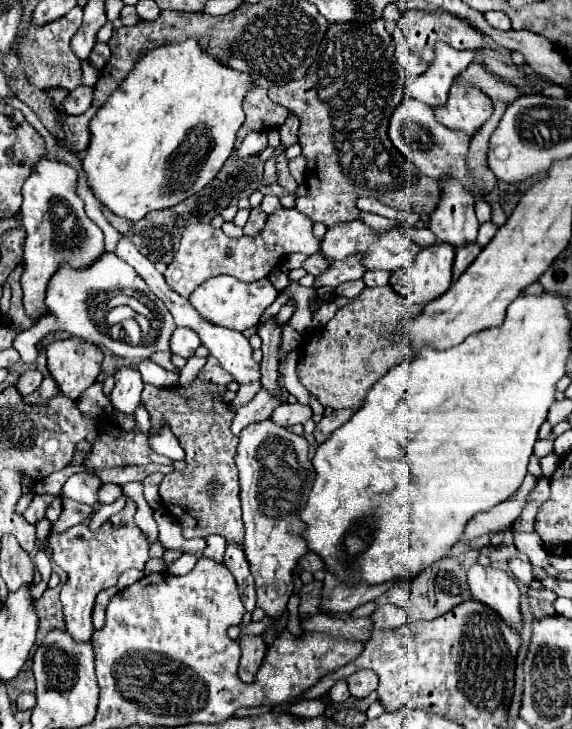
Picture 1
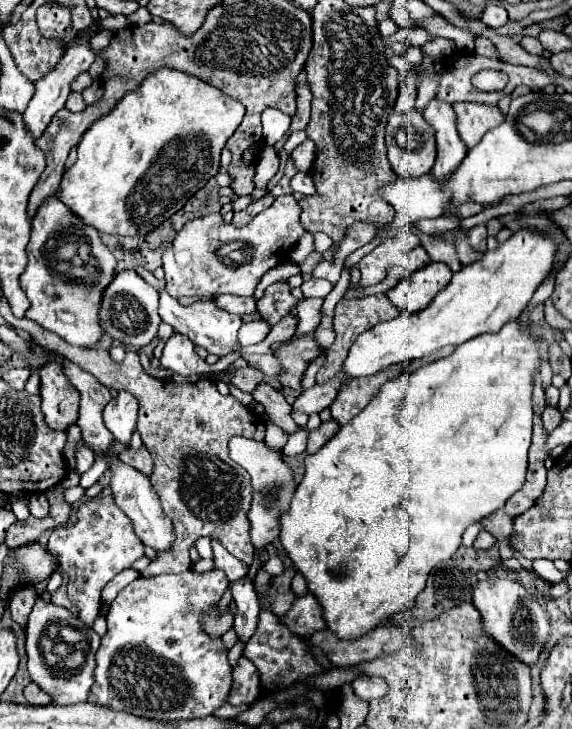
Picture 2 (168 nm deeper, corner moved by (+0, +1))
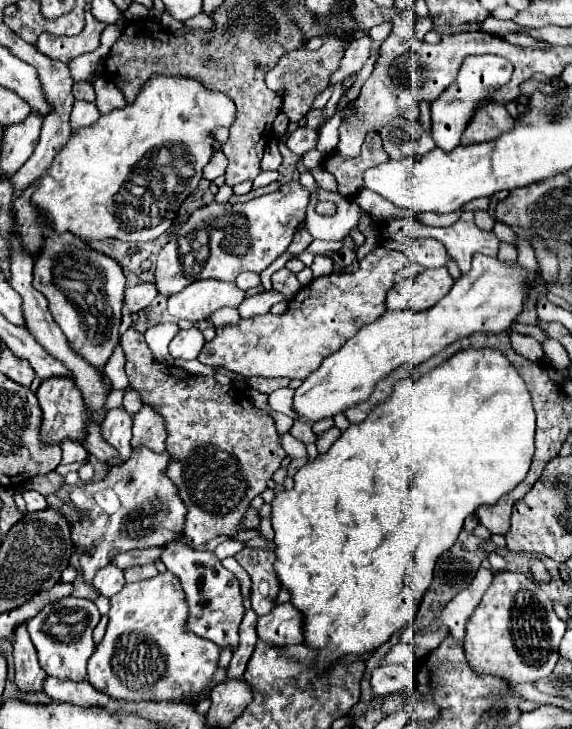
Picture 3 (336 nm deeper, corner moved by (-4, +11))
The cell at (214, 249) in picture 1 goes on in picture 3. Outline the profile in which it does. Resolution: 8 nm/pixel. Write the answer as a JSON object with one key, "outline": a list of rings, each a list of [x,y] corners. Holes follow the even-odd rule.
{"outline":[[[298,180],[284,182],[278,192],[266,194],[260,198],[254,198],[246,204],[234,204],[234,206],[222,206],[218,202],[212,202],[208,206],[202,206],[200,210],[192,212],[190,218],[172,234],[170,242],[160,250],[158,266],[156,266],[156,282],[158,292],[162,296],[172,296],[186,286],[190,286],[196,280],[226,280],[234,282],[238,274],[242,272],[254,272],[260,274],[264,268],[268,268],[278,256],[282,256],[296,232],[296,228],[304,222],[306,206],[308,206],[310,194],[300,186]]]}

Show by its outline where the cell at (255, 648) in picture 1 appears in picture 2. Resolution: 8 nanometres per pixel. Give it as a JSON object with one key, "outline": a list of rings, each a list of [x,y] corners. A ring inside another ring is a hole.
{"outline":[[[244,656],[238,660],[238,666],[232,672],[232,690],[228,694],[228,704],[254,704],[260,696],[260,678],[258,670]]]}

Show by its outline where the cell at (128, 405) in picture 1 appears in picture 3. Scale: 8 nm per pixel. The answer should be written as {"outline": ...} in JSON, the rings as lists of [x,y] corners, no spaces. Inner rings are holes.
{"outline":[[[124,406],[112,408],[106,412],[104,418],[104,436],[110,444],[114,444],[120,452],[120,462],[128,460],[132,454],[130,438],[132,438],[132,416],[126,412]]]}

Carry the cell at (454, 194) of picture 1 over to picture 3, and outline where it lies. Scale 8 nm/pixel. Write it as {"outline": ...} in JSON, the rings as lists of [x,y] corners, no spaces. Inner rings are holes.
{"outline":[[[498,56],[468,58],[460,68],[458,80],[450,88],[446,88],[446,92],[442,92],[438,100],[432,102],[432,138],[436,146],[442,148],[444,152],[452,152],[460,144],[460,136],[478,102],[488,100],[488,94],[494,88],[504,86],[510,80],[510,76],[512,76],[512,64],[506,58],[498,58]]]}

